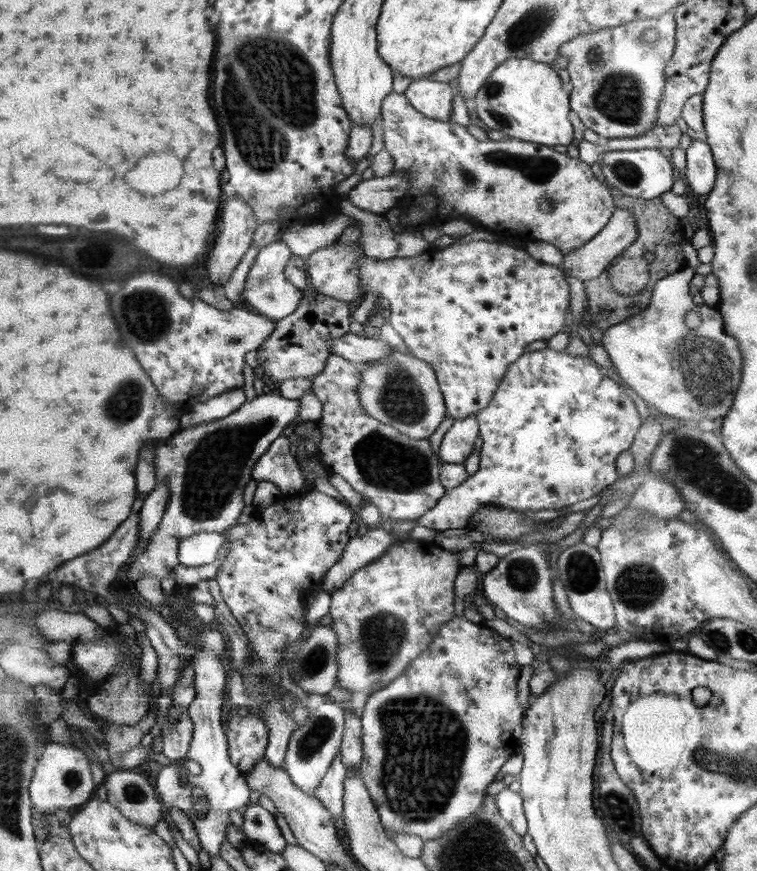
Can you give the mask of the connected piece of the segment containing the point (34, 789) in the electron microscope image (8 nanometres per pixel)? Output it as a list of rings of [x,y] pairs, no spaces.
[[[50,742],[44,744],[42,756],[39,756],[30,785],[29,797],[34,808],[44,814],[54,814],[58,808],[72,808],[86,804],[96,795],[97,786],[92,781],[89,759],[86,754],[73,744]]]

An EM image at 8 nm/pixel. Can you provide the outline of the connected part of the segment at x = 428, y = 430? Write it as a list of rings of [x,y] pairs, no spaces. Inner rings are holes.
[[[393,349],[389,357],[364,365],[356,389],[366,414],[414,440],[428,439],[447,416],[434,369],[410,352],[403,354]]]

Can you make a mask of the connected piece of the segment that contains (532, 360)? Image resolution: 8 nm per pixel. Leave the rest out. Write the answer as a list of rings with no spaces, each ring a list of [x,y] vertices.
[[[550,347],[525,352],[506,371],[492,400],[475,415],[479,424],[482,448],[479,451],[479,469],[461,485],[445,489],[444,496],[425,512],[417,524],[438,532],[448,528],[465,528],[469,518],[483,505],[493,504],[517,512],[525,510],[558,510],[572,506],[580,500],[600,496],[603,506],[632,497],[642,484],[638,480],[620,480],[616,470],[618,455],[632,446],[634,435],[642,420],[634,401],[624,393],[623,387],[604,375],[593,360],[572,357],[566,350],[554,351]]]

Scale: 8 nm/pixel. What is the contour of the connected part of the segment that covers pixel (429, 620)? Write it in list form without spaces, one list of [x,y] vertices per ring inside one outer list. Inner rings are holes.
[[[415,539],[397,541],[375,562],[356,570],[341,588],[331,590],[330,628],[336,631],[339,642],[336,684],[348,694],[363,692],[372,695],[401,676],[408,665],[429,647],[438,629],[455,616],[454,584],[462,568],[456,550],[447,551],[434,542]]]

